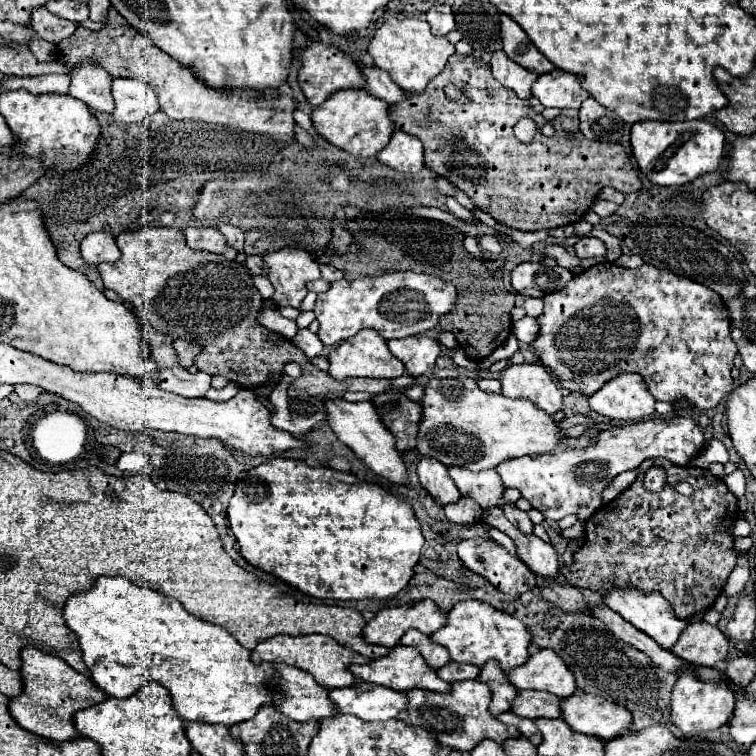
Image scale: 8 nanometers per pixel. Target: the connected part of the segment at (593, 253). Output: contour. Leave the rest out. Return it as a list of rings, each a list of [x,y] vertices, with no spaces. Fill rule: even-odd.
[[[582,237],[578,239],[578,243],[574,245],[576,257],[578,259],[586,259],[586,257],[604,257],[606,255],[606,247],[600,239],[596,237]]]

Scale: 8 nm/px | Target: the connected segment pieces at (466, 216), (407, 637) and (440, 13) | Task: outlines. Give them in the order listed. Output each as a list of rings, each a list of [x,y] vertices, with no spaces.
[[[454,197],[446,198],[446,205],[450,213],[456,216],[458,219],[463,221],[471,221],[474,219],[472,212],[464,208],[462,205],[458,204]]]
[[[416,629],[406,631],[406,633],[402,635],[402,639],[400,639],[400,645],[408,645],[408,647],[418,649],[420,655],[426,659],[426,663],[428,663],[432,669],[440,669],[442,665],[450,663],[448,651],[446,651],[442,645],[434,643],[428,635],[424,635],[424,633],[416,631]]]
[[[436,5],[436,7],[432,7],[426,13],[426,21],[430,23],[434,35],[448,35],[456,27],[454,13],[452,13],[450,5]]]

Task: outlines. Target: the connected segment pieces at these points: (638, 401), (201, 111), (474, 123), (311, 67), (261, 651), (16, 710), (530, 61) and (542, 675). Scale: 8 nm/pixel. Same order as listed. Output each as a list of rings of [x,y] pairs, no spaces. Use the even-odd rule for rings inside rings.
[[[622,373],[588,399],[592,411],[612,421],[640,421],[654,417],[654,397],[642,377]]]
[[[110,7],[106,25],[100,31],[78,27],[68,39],[60,41],[56,49],[70,67],[82,63],[84,59],[92,59],[98,65],[102,65],[112,77],[130,77],[130,79],[148,81],[158,95],[160,111],[164,111],[168,117],[176,121],[192,119],[204,123],[218,123],[218,125],[238,127],[242,131],[268,133],[280,141],[290,141],[294,137],[296,123],[292,119],[292,109],[296,107],[296,101],[292,97],[274,89],[268,91],[212,89],[204,85],[190,71],[190,67],[180,65],[168,53],[158,49],[144,33],[138,33],[138,29],[130,27],[114,7]]]
[[[454,53],[448,59],[444,71],[438,77],[434,77],[434,81],[430,81],[430,85],[426,87],[424,93],[406,91],[404,101],[388,105],[388,113],[390,113],[394,127],[410,133],[422,141],[424,165],[428,169],[432,169],[436,175],[454,183],[460,191],[464,191],[474,201],[474,205],[478,209],[482,209],[484,213],[492,215],[498,223],[508,225],[512,229],[520,229],[520,231],[544,229],[544,231],[548,231],[554,227],[578,223],[588,213],[588,209],[594,205],[596,195],[604,187],[614,187],[616,191],[620,191],[624,195],[634,193],[642,187],[640,173],[634,169],[626,149],[620,143],[586,141],[586,137],[582,137],[582,133],[578,129],[578,119],[576,117],[574,119],[562,117],[562,115],[552,121],[556,135],[544,137],[542,125],[546,125],[546,119],[540,113],[536,113],[528,101],[518,99],[510,89],[500,87],[500,83],[492,77],[494,75],[490,73],[490,65],[486,65],[482,59],[476,59],[472,55]],[[446,83],[454,83],[454,85],[462,87],[466,91],[466,95],[472,99],[472,103],[460,105],[460,103],[448,101],[444,95]],[[486,87],[492,87],[494,95],[488,95]],[[420,101],[424,101],[424,105],[430,109],[430,117],[424,123],[420,123]],[[522,117],[530,117],[538,125],[532,143],[520,143],[514,135],[514,125]]]
[[[312,41],[300,53],[298,85],[300,85],[302,93],[306,95],[306,101],[312,107],[316,107],[324,99],[328,99],[334,91],[340,91],[340,89],[364,89],[366,83],[364,83],[364,77],[362,77],[362,71],[358,67],[358,63],[350,55],[342,53],[334,45],[324,45],[324,43]]]
[[[278,635],[278,637],[270,637],[262,643],[258,643],[258,647],[252,651],[252,661],[254,663],[286,663],[292,667],[298,667],[302,671],[308,671],[310,675],[314,675],[314,679],[328,687],[328,689],[338,689],[344,685],[356,685],[358,677],[354,677],[348,669],[348,665],[352,663],[368,663],[370,659],[336,643],[332,637],[328,635],[302,635],[302,637],[290,637],[290,635]]]
[[[34,647],[22,649],[20,673],[24,679],[24,691],[22,691],[22,695],[18,695],[10,701],[10,713],[22,729],[42,735],[44,739],[68,741],[68,739],[80,737],[80,733],[74,727],[74,713],[90,707],[90,705],[102,703],[108,697],[88,677],[84,677],[82,673],[78,673],[70,665],[66,665],[66,661],[62,661],[60,657],[54,657],[50,653],[42,653]]]
[[[502,15],[502,31],[500,33],[502,33],[504,53],[512,61],[516,61],[518,65],[526,67],[528,71],[532,71],[536,75],[550,73],[554,69],[554,65],[534,47],[534,43],[524,33],[524,29],[508,15]]]
[[[540,649],[530,655],[530,661],[526,665],[508,671],[508,679],[520,691],[538,689],[554,693],[560,699],[566,699],[576,691],[574,673],[570,673],[562,657],[550,649]]]

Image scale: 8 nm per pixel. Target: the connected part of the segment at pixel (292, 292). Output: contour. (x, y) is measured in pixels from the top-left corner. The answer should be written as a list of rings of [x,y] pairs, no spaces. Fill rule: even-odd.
[[[304,249],[270,251],[262,261],[270,269],[268,279],[274,285],[274,295],[270,299],[278,307],[300,307],[308,293],[306,283],[320,277],[320,265]]]

